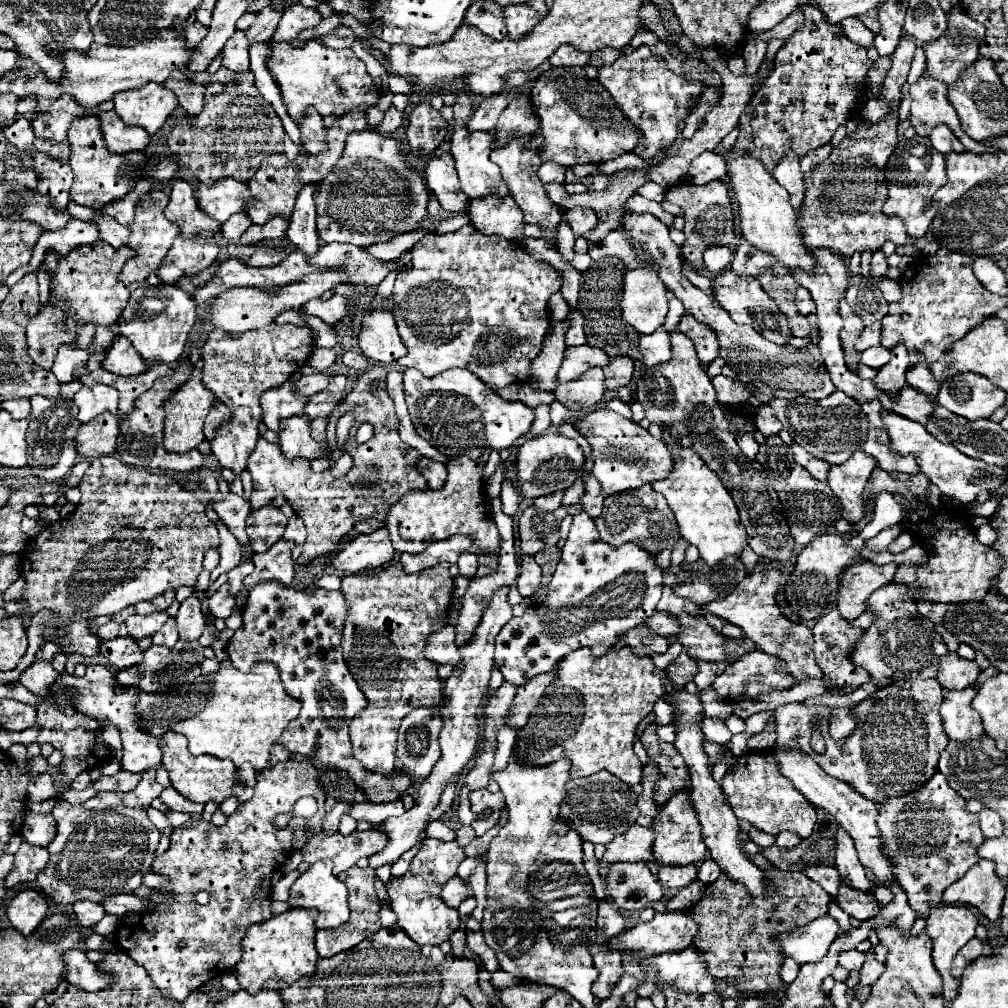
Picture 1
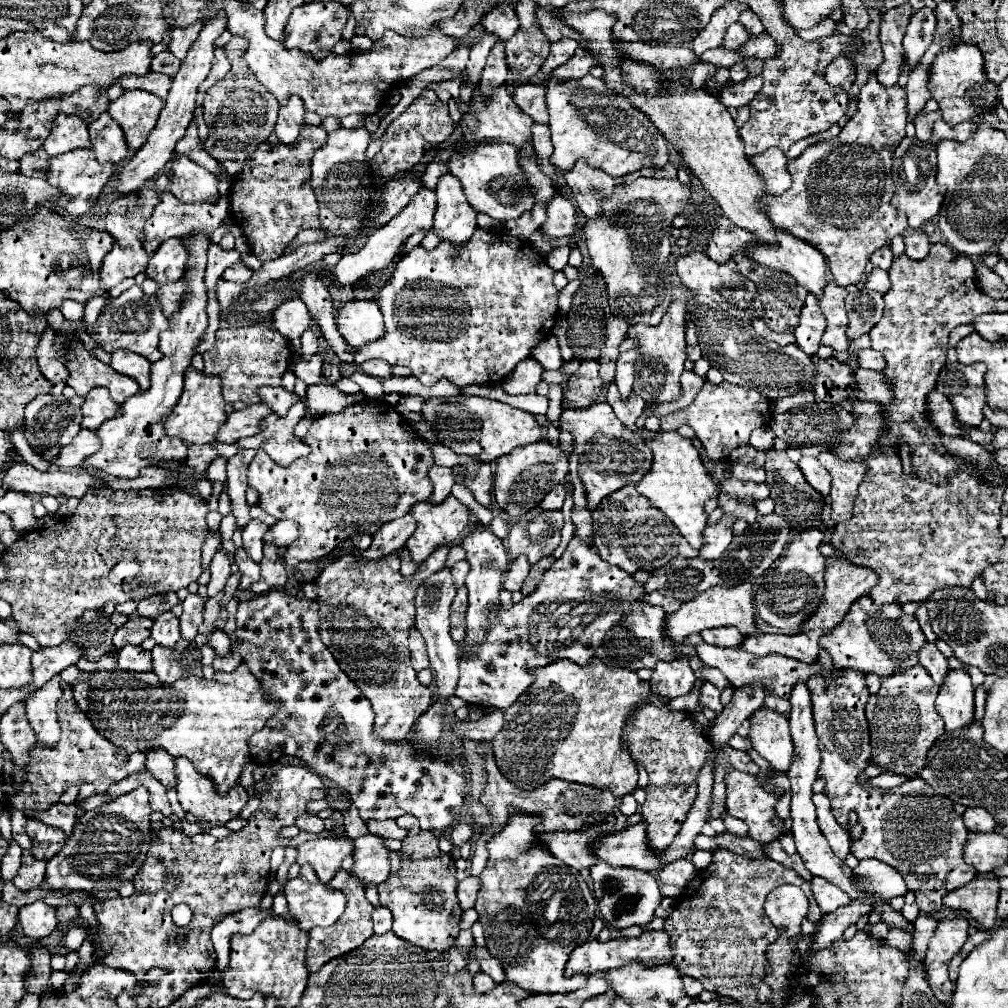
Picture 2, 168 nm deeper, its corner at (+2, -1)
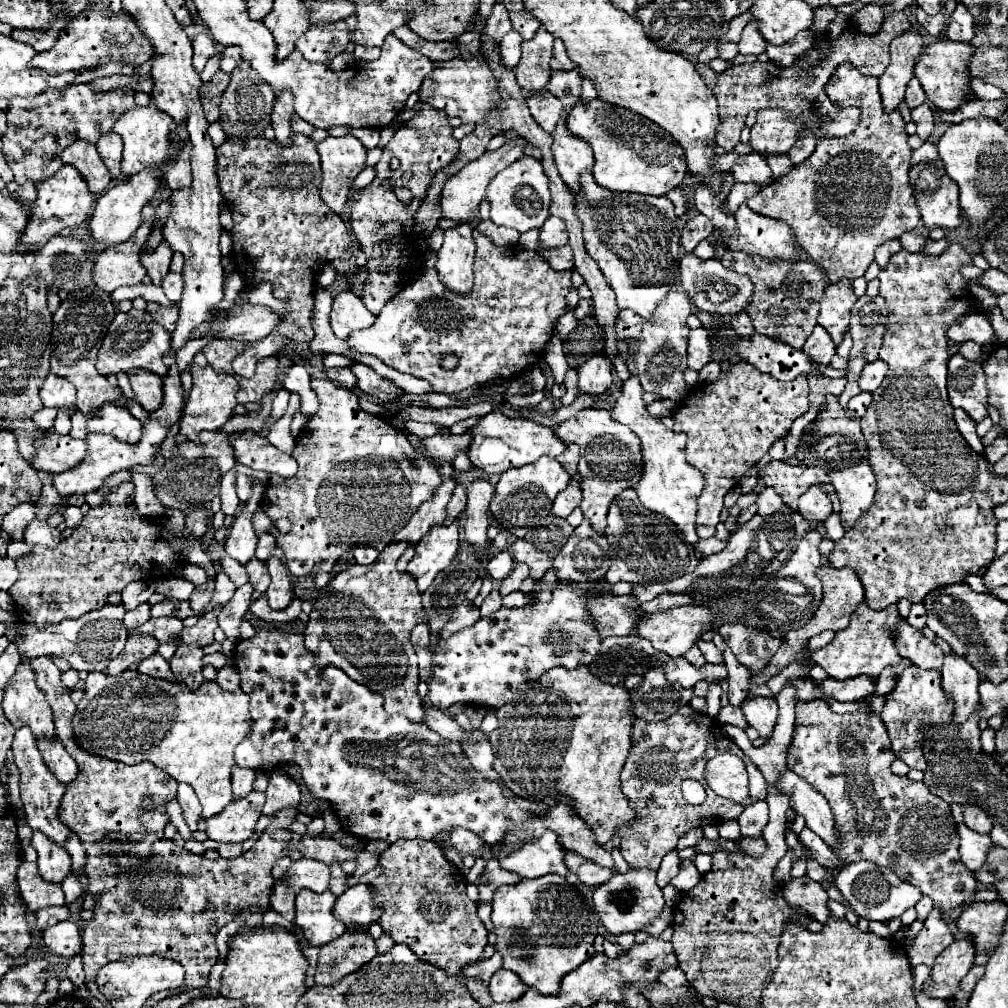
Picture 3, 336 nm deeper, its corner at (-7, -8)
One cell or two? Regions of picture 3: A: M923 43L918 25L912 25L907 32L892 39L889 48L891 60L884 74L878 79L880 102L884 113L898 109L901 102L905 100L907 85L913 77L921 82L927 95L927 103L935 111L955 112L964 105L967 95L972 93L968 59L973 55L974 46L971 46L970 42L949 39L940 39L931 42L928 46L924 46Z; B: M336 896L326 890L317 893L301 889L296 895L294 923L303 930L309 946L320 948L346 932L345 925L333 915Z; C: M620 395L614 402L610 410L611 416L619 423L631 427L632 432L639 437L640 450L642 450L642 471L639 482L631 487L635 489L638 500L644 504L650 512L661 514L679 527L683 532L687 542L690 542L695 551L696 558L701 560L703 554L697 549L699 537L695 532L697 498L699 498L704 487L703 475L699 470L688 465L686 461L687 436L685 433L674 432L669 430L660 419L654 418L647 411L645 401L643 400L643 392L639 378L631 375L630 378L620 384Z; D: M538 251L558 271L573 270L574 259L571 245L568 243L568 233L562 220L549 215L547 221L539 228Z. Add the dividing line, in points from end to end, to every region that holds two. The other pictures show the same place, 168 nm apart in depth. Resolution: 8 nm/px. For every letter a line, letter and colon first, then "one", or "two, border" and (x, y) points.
A: two, border (924, 46), (913, 66), (912, 74), (914, 76)
B: one
C: one
D: two, border (568, 243), (548, 249), (538, 249)

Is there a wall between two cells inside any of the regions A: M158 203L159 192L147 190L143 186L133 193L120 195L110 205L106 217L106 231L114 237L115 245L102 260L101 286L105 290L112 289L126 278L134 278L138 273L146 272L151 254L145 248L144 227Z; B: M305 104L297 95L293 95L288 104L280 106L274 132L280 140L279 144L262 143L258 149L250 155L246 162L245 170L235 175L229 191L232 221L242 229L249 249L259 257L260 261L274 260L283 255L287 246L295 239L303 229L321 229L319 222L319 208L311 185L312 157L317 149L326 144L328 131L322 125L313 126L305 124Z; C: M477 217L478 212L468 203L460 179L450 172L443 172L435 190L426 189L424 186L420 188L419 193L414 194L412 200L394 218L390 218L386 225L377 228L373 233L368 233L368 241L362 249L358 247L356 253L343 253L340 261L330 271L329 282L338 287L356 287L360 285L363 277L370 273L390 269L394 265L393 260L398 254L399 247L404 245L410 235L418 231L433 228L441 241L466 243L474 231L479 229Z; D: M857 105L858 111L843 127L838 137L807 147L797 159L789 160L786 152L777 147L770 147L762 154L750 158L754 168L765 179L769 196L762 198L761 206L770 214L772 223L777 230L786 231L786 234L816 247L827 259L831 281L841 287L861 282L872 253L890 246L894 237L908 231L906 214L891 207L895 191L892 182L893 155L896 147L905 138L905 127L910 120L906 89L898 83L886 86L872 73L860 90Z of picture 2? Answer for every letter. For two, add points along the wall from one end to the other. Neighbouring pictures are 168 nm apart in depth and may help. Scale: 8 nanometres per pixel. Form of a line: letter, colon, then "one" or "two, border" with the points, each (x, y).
A: one
B: two, border (305, 124), (300, 131), (299, 140), (294, 145), (279, 144)
C: two, border (435, 190), (436, 208), (432, 219), (433, 227)
D: two, border (789, 160), (788, 172), (792, 180), (791, 185), (782, 194), (769, 195)

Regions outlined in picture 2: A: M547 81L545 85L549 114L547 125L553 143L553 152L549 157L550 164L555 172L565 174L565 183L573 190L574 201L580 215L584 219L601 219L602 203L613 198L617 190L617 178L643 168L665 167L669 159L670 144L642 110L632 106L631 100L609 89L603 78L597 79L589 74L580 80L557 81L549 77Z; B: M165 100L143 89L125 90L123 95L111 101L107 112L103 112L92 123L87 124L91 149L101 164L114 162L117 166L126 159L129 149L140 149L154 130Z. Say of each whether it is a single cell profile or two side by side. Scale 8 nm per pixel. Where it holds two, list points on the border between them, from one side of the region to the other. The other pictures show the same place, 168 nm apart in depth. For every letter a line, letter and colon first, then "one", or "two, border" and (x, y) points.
A: two, border (564, 173), (571, 170), (582, 160), (589, 166), (601, 169), (616, 178)
B: two, border (106, 112), (121, 128), (125, 143), (129, 148)

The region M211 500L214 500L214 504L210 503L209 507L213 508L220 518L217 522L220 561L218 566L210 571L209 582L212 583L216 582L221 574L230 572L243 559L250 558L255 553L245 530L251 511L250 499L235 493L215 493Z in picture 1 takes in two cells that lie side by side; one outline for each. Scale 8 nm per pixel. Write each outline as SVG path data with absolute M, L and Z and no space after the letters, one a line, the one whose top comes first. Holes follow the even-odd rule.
M215 493L215 495L211 496L211 500L214 500L214 504L210 503L209 507L215 510L220 521L226 525L226 528L240 542L240 545L245 550L246 558L250 558L251 555L255 554L251 549L251 540L245 530L247 518L251 511L250 499L235 493Z
M221 521L217 522L217 530L220 537L219 553L220 561L214 570L210 571L209 582L216 582L218 577L223 573L228 573L236 568L243 559L246 558L245 550L236 540L232 532L226 528Z

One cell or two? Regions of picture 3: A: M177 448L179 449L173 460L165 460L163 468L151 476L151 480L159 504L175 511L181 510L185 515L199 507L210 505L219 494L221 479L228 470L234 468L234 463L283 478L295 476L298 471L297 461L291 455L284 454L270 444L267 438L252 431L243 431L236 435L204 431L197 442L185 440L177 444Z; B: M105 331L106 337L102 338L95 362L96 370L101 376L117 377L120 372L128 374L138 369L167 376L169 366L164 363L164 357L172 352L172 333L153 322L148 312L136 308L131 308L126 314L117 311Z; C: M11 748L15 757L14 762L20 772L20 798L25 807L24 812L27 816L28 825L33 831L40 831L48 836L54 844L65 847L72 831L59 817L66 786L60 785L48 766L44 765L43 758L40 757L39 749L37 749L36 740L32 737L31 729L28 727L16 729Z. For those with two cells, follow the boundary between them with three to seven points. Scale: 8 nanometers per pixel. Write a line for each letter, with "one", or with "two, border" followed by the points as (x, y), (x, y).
A: two, border (234, 436), (229, 439), (234, 462)
B: one
C: one

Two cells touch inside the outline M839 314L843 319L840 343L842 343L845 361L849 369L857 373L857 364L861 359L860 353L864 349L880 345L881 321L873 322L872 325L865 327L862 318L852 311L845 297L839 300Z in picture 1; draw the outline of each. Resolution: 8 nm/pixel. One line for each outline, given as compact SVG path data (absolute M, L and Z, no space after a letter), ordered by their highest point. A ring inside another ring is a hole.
M845 297L839 300L839 314L843 319L843 328L840 330L840 343L844 351L845 361L850 370L857 373L857 364L861 359L860 353L855 349L855 342L864 331L862 318L858 316L850 305L847 304Z
M881 321L873 322L872 325L864 327L864 331L855 342L858 353L873 346L880 345Z

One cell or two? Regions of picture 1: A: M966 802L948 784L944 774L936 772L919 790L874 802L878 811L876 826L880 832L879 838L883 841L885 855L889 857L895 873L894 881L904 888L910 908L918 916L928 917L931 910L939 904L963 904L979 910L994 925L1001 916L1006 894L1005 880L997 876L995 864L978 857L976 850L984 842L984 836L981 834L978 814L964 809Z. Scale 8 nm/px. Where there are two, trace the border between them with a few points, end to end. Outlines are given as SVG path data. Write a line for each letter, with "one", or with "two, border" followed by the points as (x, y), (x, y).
A: two, border (981, 859), (942, 893), (942, 903)

